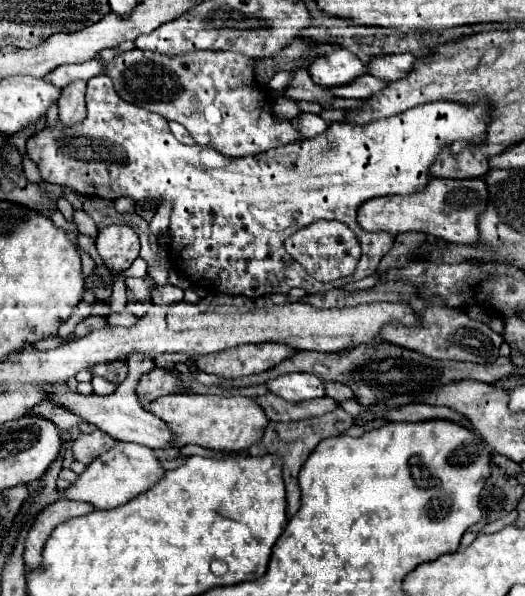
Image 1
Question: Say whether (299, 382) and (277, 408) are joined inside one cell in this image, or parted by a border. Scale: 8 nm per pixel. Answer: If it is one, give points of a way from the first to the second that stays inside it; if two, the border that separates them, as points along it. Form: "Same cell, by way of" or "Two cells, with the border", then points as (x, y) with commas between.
Two cells, with the border (270, 392), (278, 395), (278, 397), (281, 397), (282, 399), (287, 399), (292, 403), (311, 401), (312, 399), (321, 399), (322, 397), (327, 396)

